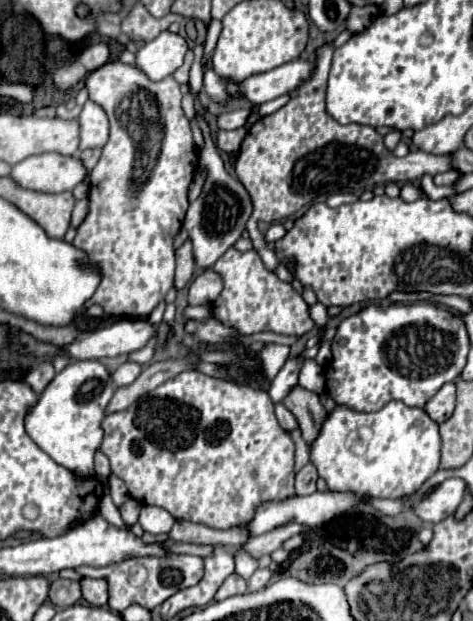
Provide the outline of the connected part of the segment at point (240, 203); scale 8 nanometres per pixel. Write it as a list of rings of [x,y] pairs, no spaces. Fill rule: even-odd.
[[[197,113],[197,125],[199,125],[203,139],[205,139],[205,143],[199,151],[199,165],[203,165],[207,169],[207,179],[205,179],[201,195],[189,205],[183,227],[187,229],[189,239],[193,241],[193,257],[195,257],[197,267],[209,269],[241,237],[241,233],[245,231],[245,223],[253,211],[253,205],[251,205],[249,193],[241,185],[241,181],[237,177],[231,177],[225,171],[223,161],[217,153],[217,145],[211,137],[209,123],[201,113]]]

